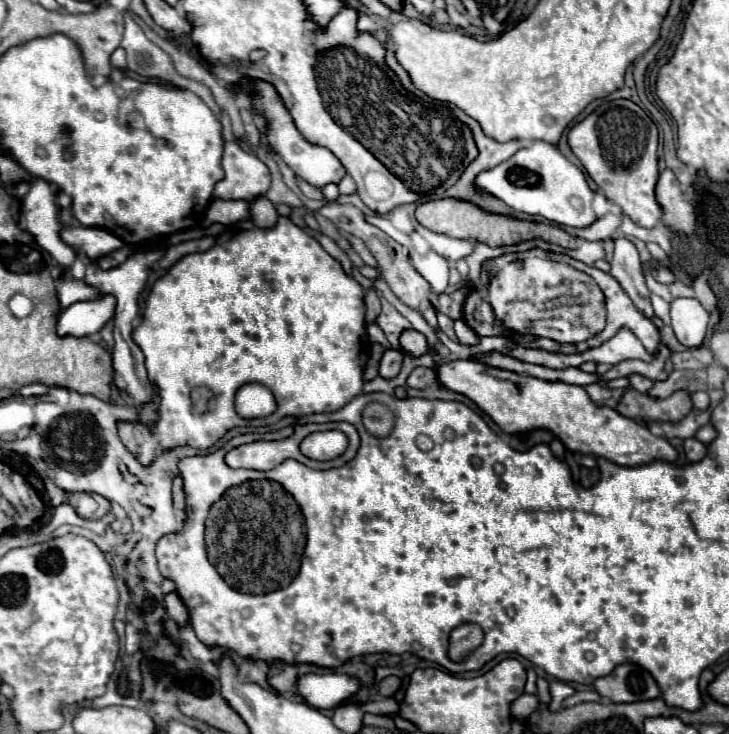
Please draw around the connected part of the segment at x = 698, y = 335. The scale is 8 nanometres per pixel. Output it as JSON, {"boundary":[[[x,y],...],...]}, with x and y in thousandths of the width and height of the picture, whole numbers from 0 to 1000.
{"boundary":[[[925,406],[919,411],[919,431],[933,469],[941,474],[955,474],[963,469],[974,428],[966,422],[957,406]]]}

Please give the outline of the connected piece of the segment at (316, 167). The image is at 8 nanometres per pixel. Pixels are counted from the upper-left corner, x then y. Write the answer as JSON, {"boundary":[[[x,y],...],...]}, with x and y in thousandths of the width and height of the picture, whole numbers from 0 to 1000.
{"boundary":[[[335,104],[335,106],[326,109],[326,114],[318,117],[318,123],[321,123],[321,128],[337,131],[337,134],[343,136],[346,147],[348,147],[357,158],[365,161],[365,188],[368,188],[368,196],[370,196],[370,199],[384,210],[384,215],[406,234],[406,240],[417,243],[420,248],[425,248],[428,253],[436,253],[436,256],[442,256],[442,253],[450,251],[450,248],[461,248],[461,251],[464,251],[464,248],[469,245],[469,240],[475,237],[469,221],[466,221],[450,202],[433,199],[433,196],[428,196],[428,193],[422,193],[422,191],[417,191],[417,188],[412,185],[412,180],[409,180],[409,174],[406,174],[401,158],[398,158],[395,147],[390,144],[384,128],[379,125],[379,120],[376,120],[370,112],[365,112],[365,109],[359,109],[359,106]]]}

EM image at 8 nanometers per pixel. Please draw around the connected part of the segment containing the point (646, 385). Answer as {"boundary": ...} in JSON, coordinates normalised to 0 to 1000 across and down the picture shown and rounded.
{"boundary":[[[867,510],[867,512],[861,512],[864,515],[864,529],[870,529],[870,531],[875,531],[875,534],[889,534],[900,520],[897,518],[892,518],[892,515],[886,515],[886,512],[878,512],[878,510]]]}

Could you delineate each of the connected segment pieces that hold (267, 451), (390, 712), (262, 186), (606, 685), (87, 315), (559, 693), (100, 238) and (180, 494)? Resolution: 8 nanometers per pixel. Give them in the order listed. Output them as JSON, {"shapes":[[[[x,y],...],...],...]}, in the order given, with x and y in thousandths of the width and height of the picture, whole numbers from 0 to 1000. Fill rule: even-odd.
{"shapes":[[[[449,575],[440,578],[410,578],[405,576],[403,589],[401,594],[395,594],[395,597],[390,597],[390,599],[376,599],[376,602],[346,602],[346,605],[332,605],[332,608],[324,608],[324,610],[318,610],[313,619],[310,619],[310,632],[316,635],[316,638],[343,638],[343,640],[359,640],[359,643],[365,643],[365,640],[373,640],[376,635],[381,635],[384,629],[390,629],[390,627],[395,627],[395,624],[403,627],[412,627],[412,629],[420,629],[420,635],[425,635],[425,638],[431,638],[431,640],[450,640],[450,638],[464,638],[464,635],[472,635],[475,629],[480,629],[486,621],[488,621],[488,616],[491,616],[491,610],[494,610],[494,591],[486,579],[476,575]],[[464,584],[477,595],[477,610],[475,610],[475,616],[469,619],[469,621],[464,621],[464,624],[458,624],[458,627],[450,627],[450,629],[436,629],[436,627],[425,627],[425,624],[420,624],[420,621],[414,621],[414,616],[412,616],[412,602],[414,602],[414,597],[417,594],[422,594],[422,591],[435,589],[435,587],[447,587]]],[[[524,951],[519,956],[502,956],[494,965],[497,965],[497,970],[508,970],[508,973],[519,973],[519,975],[540,975],[549,967],[549,962],[540,951]]],[[[307,193],[307,243],[296,251],[294,267],[305,272],[346,272],[370,256],[370,234],[351,210],[329,202],[326,193]]],[[[850,905],[840,918],[826,921],[815,929],[823,948],[840,956],[875,956],[905,948],[905,937],[889,913],[872,905]]],[[[140,401],[132,409],[104,411],[80,431],[82,458],[126,458],[156,431],[159,406],[154,401]]],[[[757,929],[754,932],[754,943],[757,943],[757,959],[754,959],[754,967],[768,967],[768,959],[776,948],[785,948],[790,940],[776,932],[776,929]]],[[[115,308],[88,311],[85,327],[96,335],[118,341],[123,354],[132,354],[143,346],[151,346],[167,335],[167,327],[143,311],[115,311]]],[[[247,649],[239,651],[236,673],[239,673],[239,692],[247,695],[247,698],[252,698],[252,668],[250,668],[250,651]]]]}

